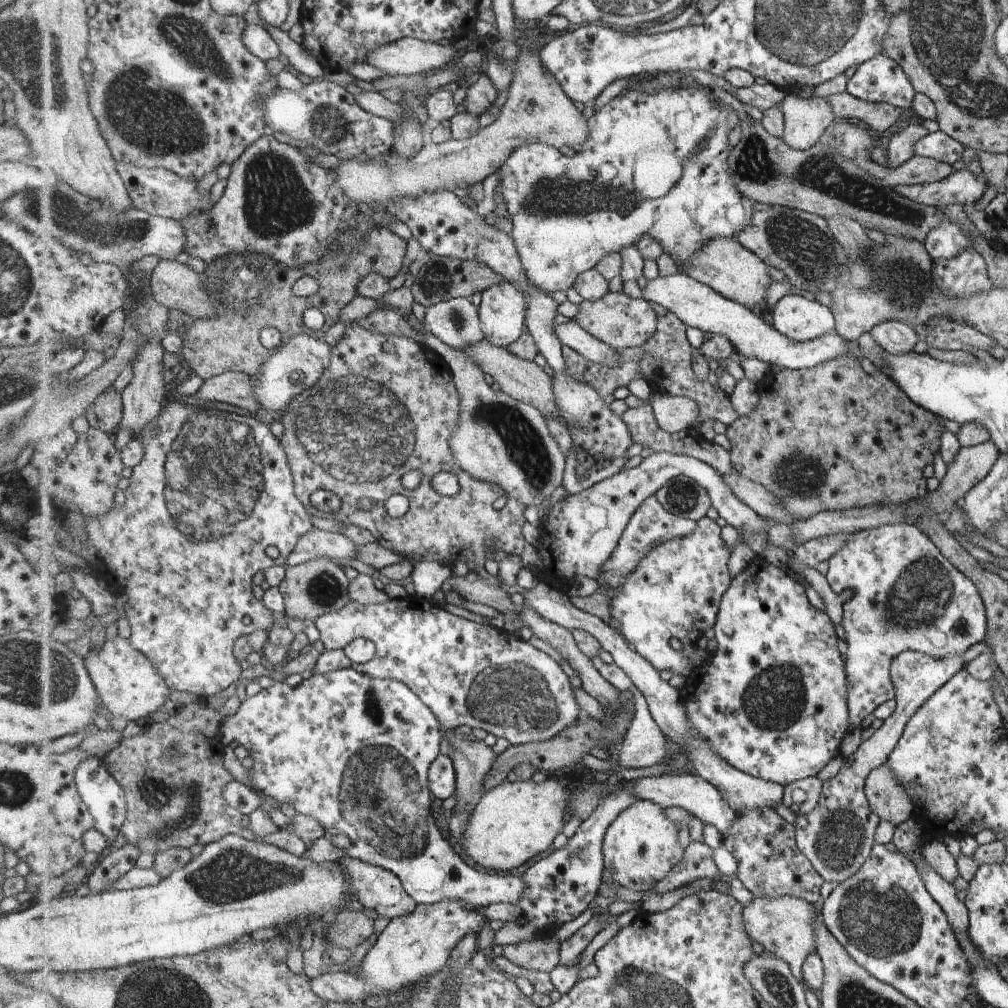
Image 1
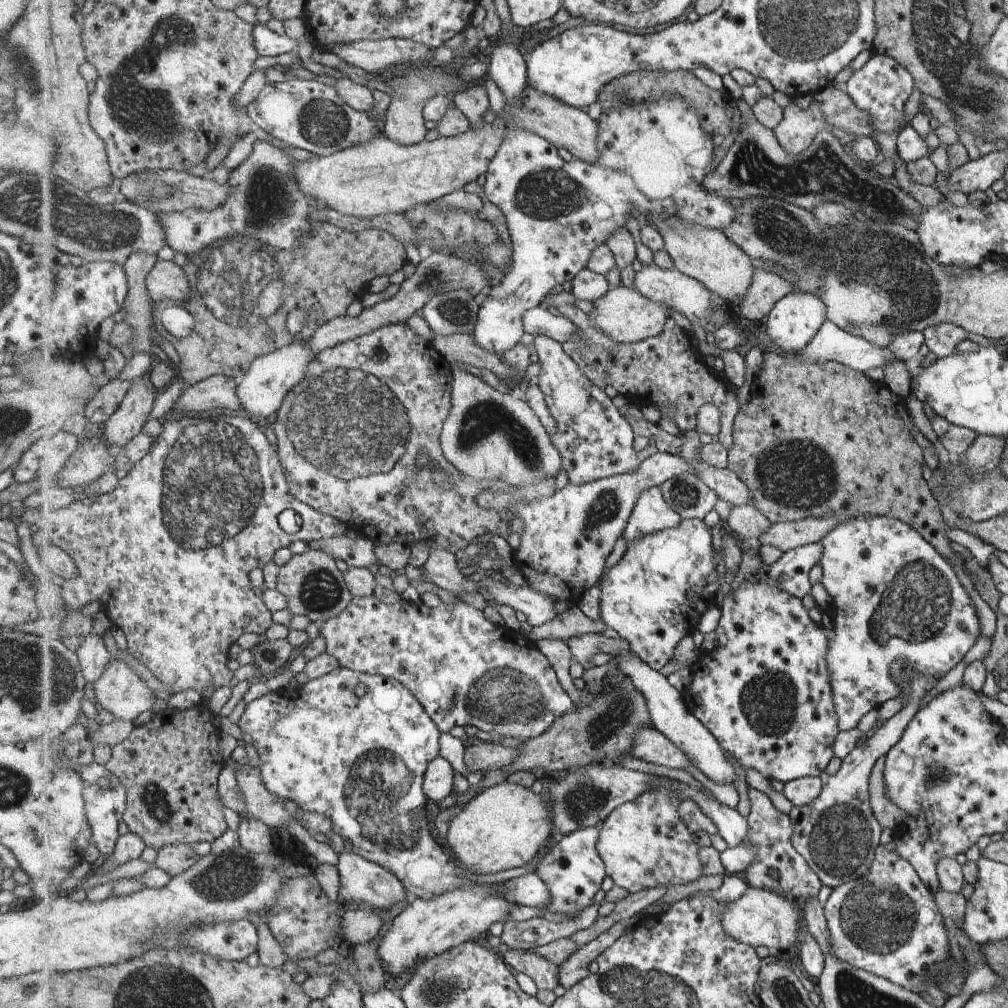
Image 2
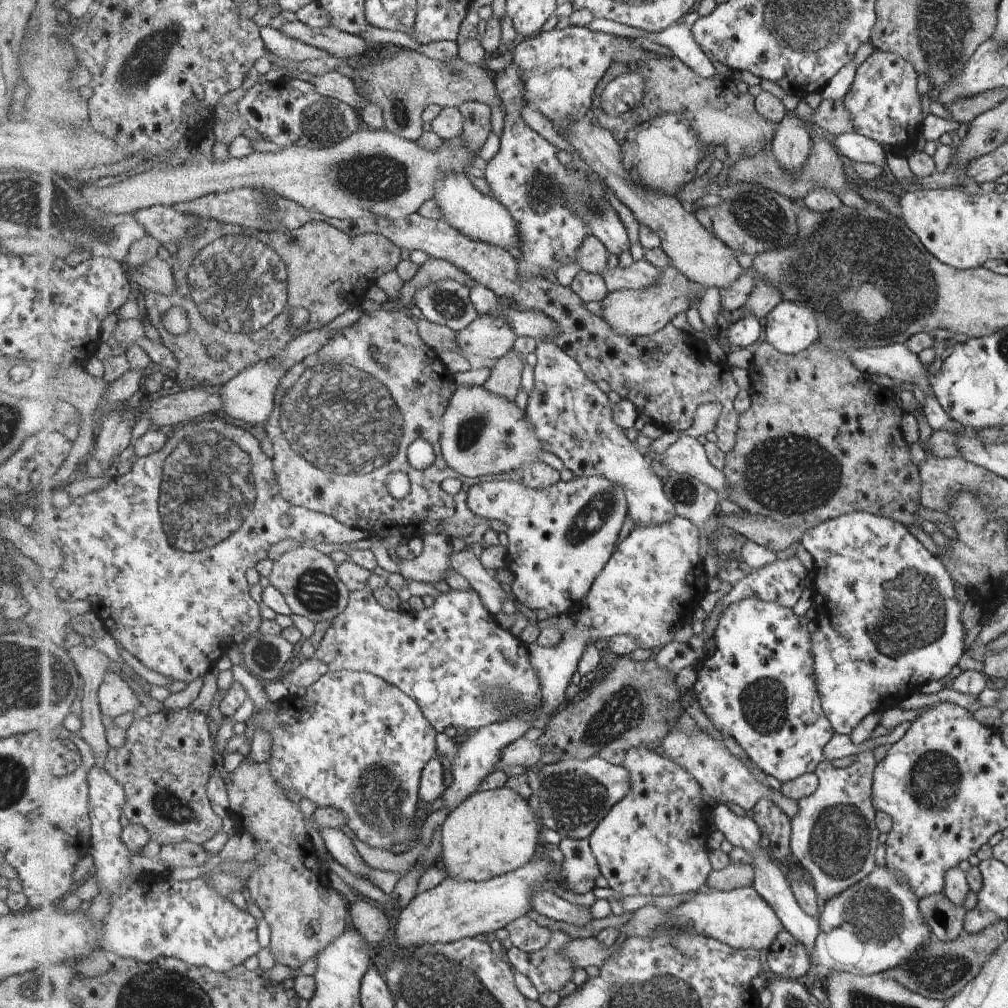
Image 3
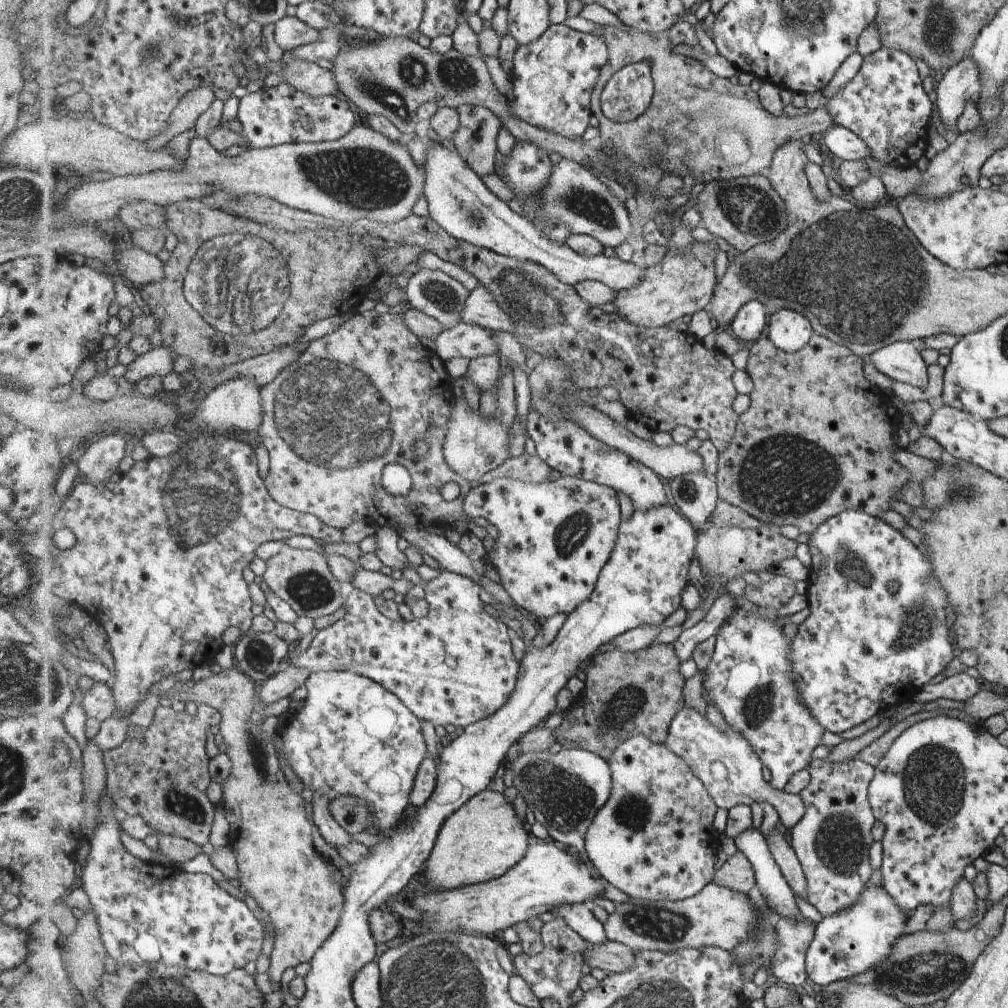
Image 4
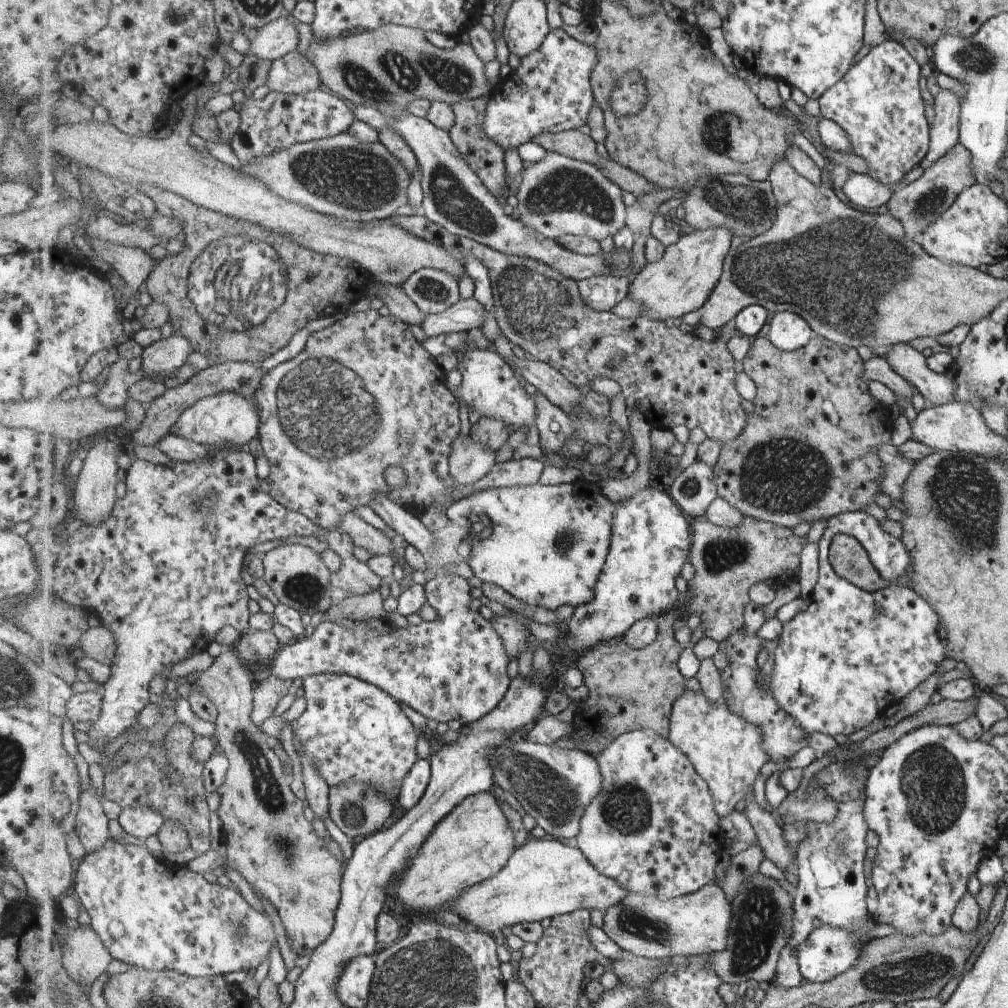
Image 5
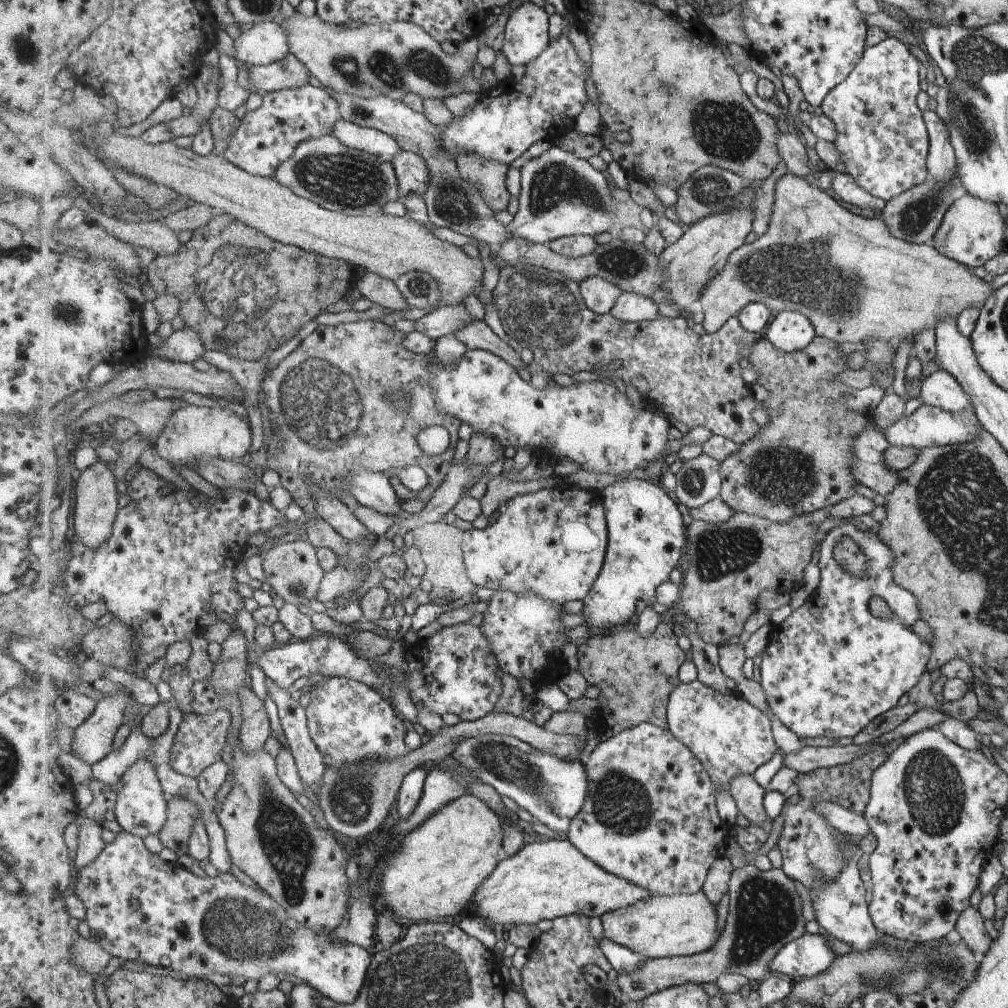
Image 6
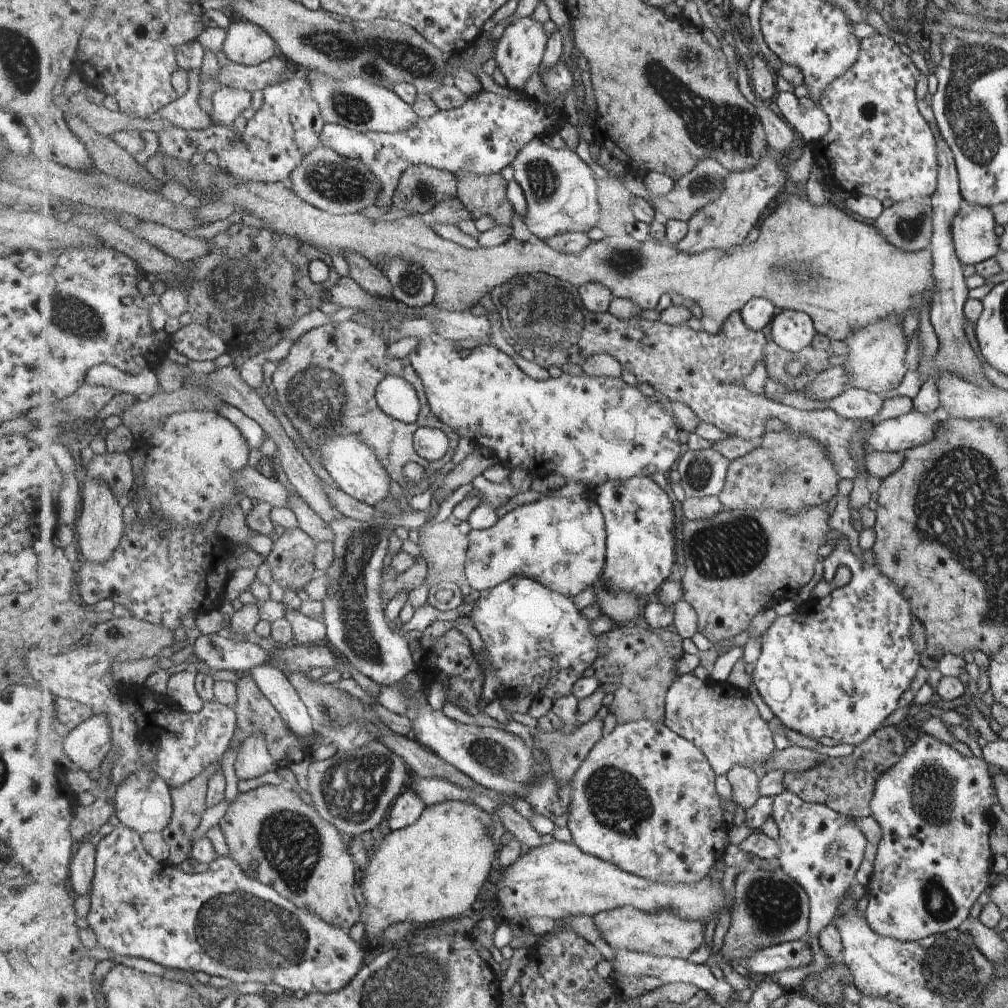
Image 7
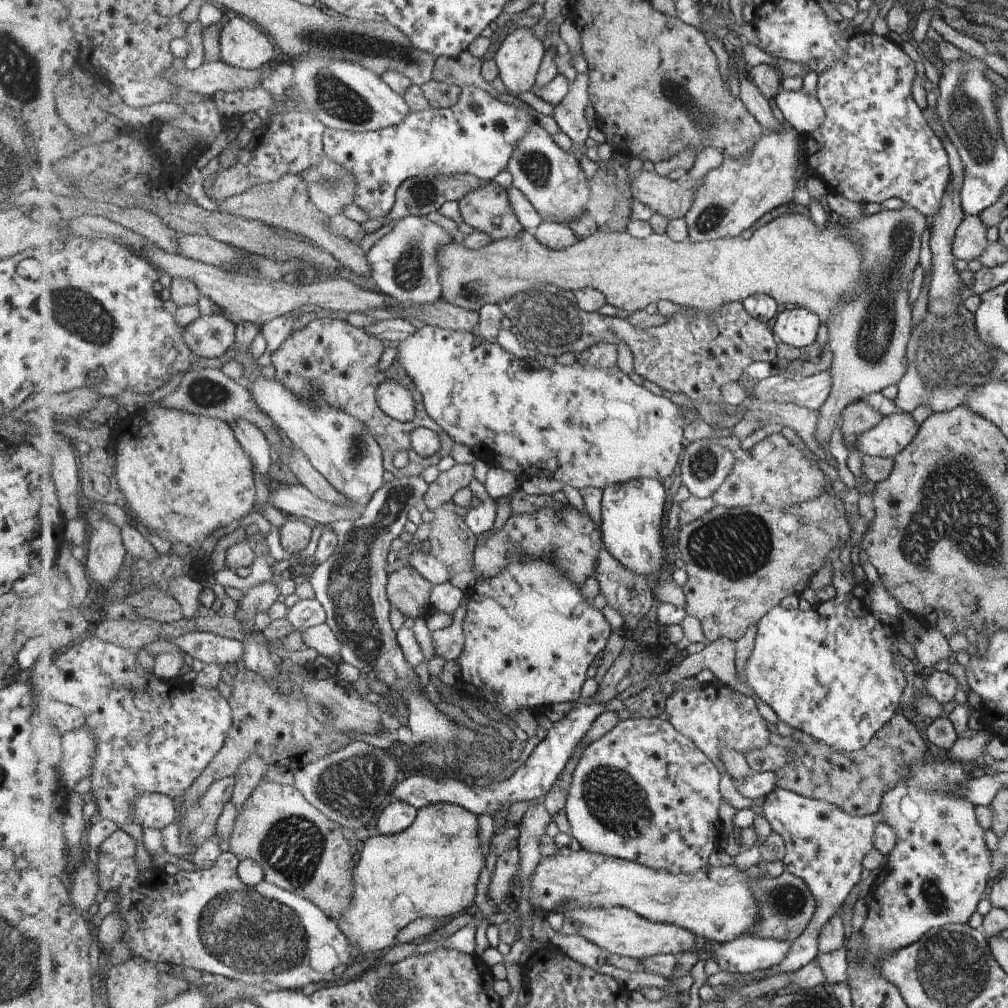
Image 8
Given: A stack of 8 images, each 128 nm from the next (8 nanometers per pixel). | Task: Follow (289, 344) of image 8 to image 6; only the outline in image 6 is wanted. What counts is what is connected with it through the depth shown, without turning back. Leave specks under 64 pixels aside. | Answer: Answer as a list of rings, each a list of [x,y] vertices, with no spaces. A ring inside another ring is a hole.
[[[380,319],[339,323],[337,326],[320,325],[263,380],[264,404],[268,407],[270,420],[267,458],[271,469],[282,477],[282,484],[293,501],[305,512],[305,518],[321,518],[314,503],[313,487],[332,497],[345,493],[353,496],[353,474],[360,467],[369,469],[369,473],[390,474],[392,487],[402,501],[422,498],[426,504],[444,483],[454,462],[457,428],[461,428],[462,420],[441,410],[432,387],[429,358],[423,353],[410,351],[405,346],[406,336]],[[395,389],[411,394],[411,403],[406,410],[390,401],[390,394]],[[433,425],[444,426],[451,437],[449,448],[438,455],[424,454],[418,439],[420,432]],[[413,465],[423,467],[429,477],[429,484],[422,493],[409,490],[397,476],[400,470]]]

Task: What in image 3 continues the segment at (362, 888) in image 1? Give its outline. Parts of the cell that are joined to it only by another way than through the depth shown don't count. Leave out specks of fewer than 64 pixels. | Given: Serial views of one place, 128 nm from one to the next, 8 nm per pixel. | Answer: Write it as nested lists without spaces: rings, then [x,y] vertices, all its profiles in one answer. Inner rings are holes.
[[[321,828],[321,836],[335,862],[340,863],[354,876],[366,879],[365,877],[373,868],[369,867],[369,864],[361,858],[355,844],[351,842],[352,838],[343,834],[340,829],[327,828]]]

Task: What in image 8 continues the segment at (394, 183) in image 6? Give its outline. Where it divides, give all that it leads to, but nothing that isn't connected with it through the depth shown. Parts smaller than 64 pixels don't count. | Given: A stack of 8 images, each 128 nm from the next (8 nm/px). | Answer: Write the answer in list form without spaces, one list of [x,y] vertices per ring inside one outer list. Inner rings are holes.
[[[325,153],[323,160],[317,168],[309,168],[308,171],[304,171],[300,174],[301,178],[309,184],[309,194],[313,198],[313,202],[319,210],[323,210],[329,217],[335,217],[341,215],[343,210],[354,204],[357,197],[357,178],[347,172],[345,168],[341,168],[341,164],[333,162]]]

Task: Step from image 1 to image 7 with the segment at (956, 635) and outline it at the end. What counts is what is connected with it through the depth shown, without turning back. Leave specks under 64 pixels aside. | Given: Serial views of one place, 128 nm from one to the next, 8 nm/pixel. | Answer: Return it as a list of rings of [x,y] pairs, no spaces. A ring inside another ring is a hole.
[[[843,537],[833,543],[832,553],[823,559],[823,579],[833,584],[839,568],[847,566],[851,572],[850,581],[833,589],[825,598],[803,605],[793,614],[778,616],[763,634],[763,652],[752,665],[751,675],[763,701],[788,729],[811,739],[826,736],[856,747],[879,730],[885,717],[895,710],[897,698],[916,675],[920,654],[915,652],[905,628],[901,630],[901,624],[893,624],[899,620],[907,622],[909,628],[911,622],[909,604],[897,592],[896,584],[878,567],[872,551],[857,556],[849,547],[851,542]]]

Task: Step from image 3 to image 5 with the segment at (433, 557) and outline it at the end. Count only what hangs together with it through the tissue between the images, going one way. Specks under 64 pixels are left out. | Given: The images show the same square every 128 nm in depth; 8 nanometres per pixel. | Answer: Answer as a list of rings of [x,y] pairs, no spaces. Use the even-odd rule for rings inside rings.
[[[355,512],[344,516],[342,530],[352,536],[356,546],[363,547],[372,555],[381,557],[395,554],[393,550],[397,546],[398,538],[389,538],[383,530],[368,524]]]

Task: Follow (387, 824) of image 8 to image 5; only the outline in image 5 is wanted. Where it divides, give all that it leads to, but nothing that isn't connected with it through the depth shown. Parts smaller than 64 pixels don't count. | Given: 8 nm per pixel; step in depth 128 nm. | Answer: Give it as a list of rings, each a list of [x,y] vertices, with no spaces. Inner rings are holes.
[[[419,759],[405,778],[398,802],[406,810],[416,807],[432,779],[432,761]]]

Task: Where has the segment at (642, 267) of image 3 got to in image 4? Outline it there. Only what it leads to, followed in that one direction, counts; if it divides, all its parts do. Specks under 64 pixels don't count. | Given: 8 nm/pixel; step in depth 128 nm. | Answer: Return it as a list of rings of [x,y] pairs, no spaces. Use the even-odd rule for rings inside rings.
[[[440,143],[427,154],[424,197],[428,202],[429,217],[451,236],[517,260],[541,264],[568,286],[576,287],[585,280],[595,280],[619,293],[635,288],[645,278],[647,268],[639,268],[633,262],[616,256],[607,258],[603,254],[581,256],[567,244],[553,242],[535,223],[513,212],[509,204],[497,198],[458,151],[453,153]]]

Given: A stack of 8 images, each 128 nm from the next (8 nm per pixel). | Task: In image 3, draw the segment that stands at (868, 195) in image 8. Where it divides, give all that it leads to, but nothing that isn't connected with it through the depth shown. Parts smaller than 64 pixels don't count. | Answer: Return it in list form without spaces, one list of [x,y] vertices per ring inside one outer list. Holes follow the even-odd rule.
[[[889,51],[875,52],[857,67],[844,103],[852,114],[855,132],[879,141],[894,153],[907,156],[913,152],[911,146],[919,126],[919,94],[916,88],[918,78],[912,64]]]

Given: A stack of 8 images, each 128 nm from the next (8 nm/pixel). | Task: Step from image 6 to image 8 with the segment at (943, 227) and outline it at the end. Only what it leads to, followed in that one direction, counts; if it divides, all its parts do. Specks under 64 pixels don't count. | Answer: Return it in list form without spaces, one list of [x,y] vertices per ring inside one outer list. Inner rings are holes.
[[[967,215],[961,220],[952,241],[952,256],[955,259],[971,261],[985,250],[987,228],[977,220],[977,215]]]

